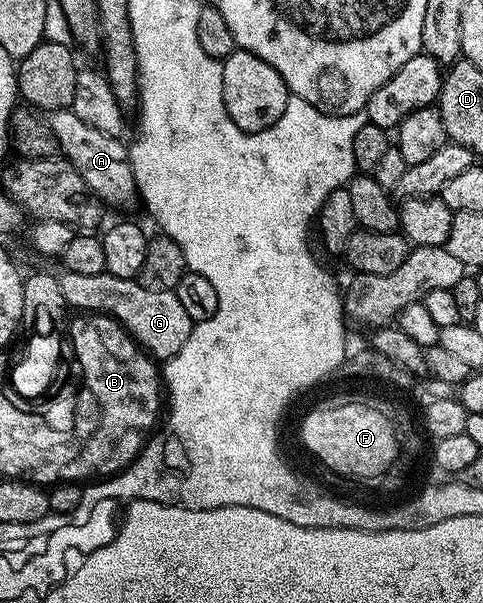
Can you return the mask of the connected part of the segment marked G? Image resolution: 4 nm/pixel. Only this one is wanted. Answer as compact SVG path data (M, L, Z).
M62 270L57 275L59 289L70 308L78 307L81 313L111 315L154 360L168 361L183 349L187 337L191 337L194 324L183 310L176 290L156 291L147 289L136 279L124 279L111 274L88 275Z

